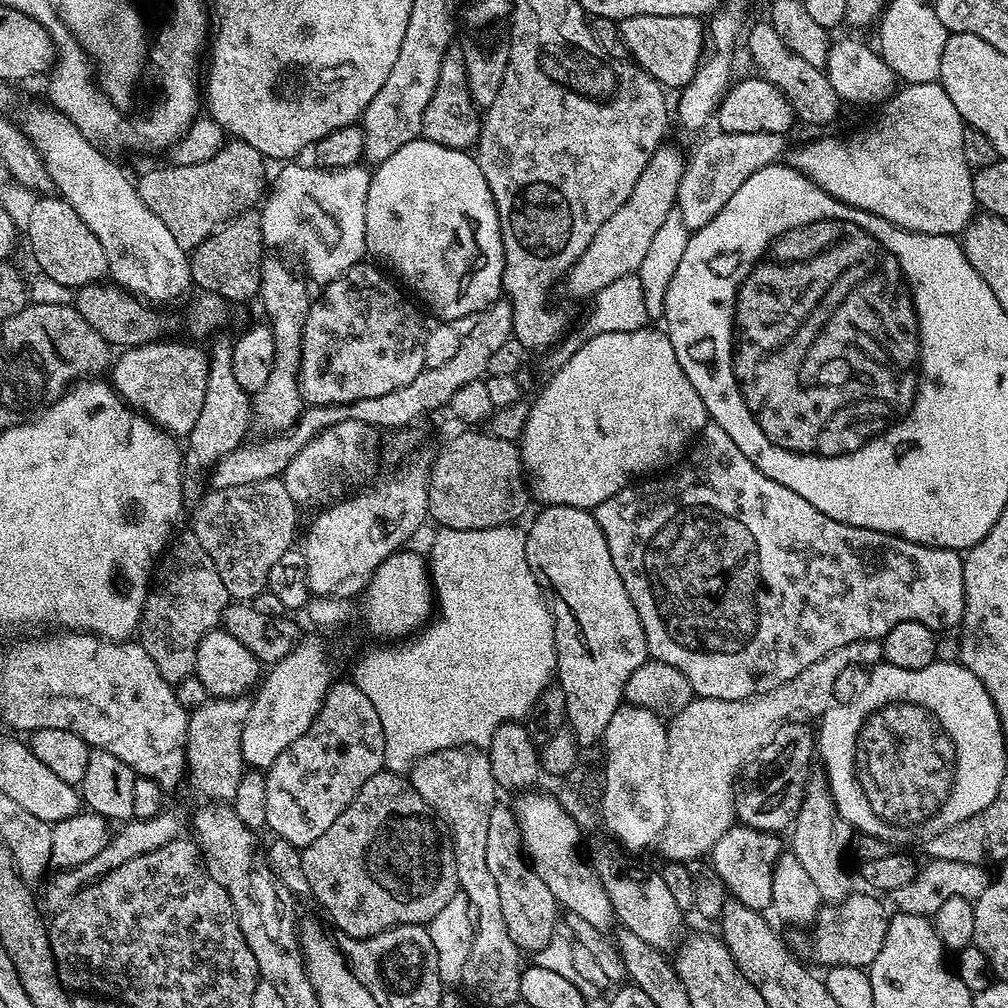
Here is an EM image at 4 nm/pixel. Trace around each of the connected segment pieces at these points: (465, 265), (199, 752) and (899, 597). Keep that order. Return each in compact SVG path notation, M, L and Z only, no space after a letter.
M417 138L406 142L402 150L394 150L390 158L375 165L372 172L370 190L366 194L366 252L369 257L377 261L389 260L392 268L428 303L430 311L444 322L455 322L463 316L475 317L490 305L501 299L504 286L504 247L502 246L502 230L498 210L494 206L494 198L490 194L490 186L486 186L486 178L482 178L482 170L478 166L475 155L463 148L447 148L438 146L438 142L430 142L423 138Z
M247 695L210 698L202 706L191 709L186 742L187 783L192 783L212 802L232 802L246 771L242 754L242 730L252 709Z
M711 422L701 430L694 447L683 457L680 466L677 472L669 471L626 485L618 490L618 494L614 494L614 498L606 498L606 502L599 504L594 509L594 515L606 538L614 569L621 575L626 594L642 622L649 657L674 666L674 670L682 670L697 697L741 700L761 696L790 682L802 674L806 666L814 666L814 662L830 654L830 650L850 646L850 642L859 640L880 640L894 630L898 622L922 622L922 626L930 626L933 630L955 629L964 617L964 556L957 549L915 544L901 536L850 526L822 514L822 510L810 506L802 494L794 494L794 490L782 486L782 482L766 478L766 474L762 474L762 470L758 470L758 466L754 466L754 462L750 462L750 458L746 458L738 446L734 446L734 438L730 438L722 426Z

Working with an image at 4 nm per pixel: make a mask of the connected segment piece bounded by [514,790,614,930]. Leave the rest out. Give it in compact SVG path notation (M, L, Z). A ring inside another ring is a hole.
M525 790L515 797L514 803L524 850L532 869L538 878L542 878L542 882L546 882L550 894L554 894L557 905L565 913L573 912L583 921L590 922L591 926L608 930L614 924L610 898L606 898L606 890L591 863L585 857L584 860L580 857L582 829L560 805L555 795L547 796L540 791Z

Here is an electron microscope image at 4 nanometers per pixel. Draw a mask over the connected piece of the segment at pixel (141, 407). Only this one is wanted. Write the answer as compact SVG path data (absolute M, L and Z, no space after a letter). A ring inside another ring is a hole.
M153 342L150 344L140 344L136 348L126 348L119 353L120 357L115 357L114 363L110 368L110 383L117 392L120 393L121 400L128 405L129 408L145 415L148 419L154 421L159 428L171 434L176 438L187 437L190 430L194 430L194 422L198 422L198 414L202 410L202 402L206 398L206 378L208 377L208 357L205 349L202 347L195 348L192 344L160 344L161 342Z

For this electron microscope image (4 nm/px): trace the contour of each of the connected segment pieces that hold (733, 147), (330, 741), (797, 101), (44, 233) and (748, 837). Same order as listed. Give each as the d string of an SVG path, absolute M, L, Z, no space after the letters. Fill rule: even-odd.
M717 131L715 135L702 141L696 153L687 157L682 182L678 186L675 211L682 214L682 222L686 222L690 230L714 222L714 214L734 198L738 186L742 186L750 174L758 174L758 170L777 163L783 157L780 155L784 152L785 137L778 132L730 134Z
M345 682L333 683L322 702L322 710L314 718L314 722L274 762L266 769L266 825L276 831L279 839L293 844L296 849L302 850L314 838L322 838L327 828L333 824L334 818L346 810L348 803L366 786L374 774L384 768L384 751L386 742L382 734L382 722L378 722L378 710L374 710L370 698L362 694L358 685Z
M764 22L764 24L756 24L753 26L752 33L748 36L748 52L752 55L753 66L760 71L757 72L759 79L778 86L778 90L784 92L786 102L790 102L792 113L801 125L803 123L828 124L835 118L840 107L842 107L842 101L838 93L834 90L834 86L830 86L828 73L818 66L810 66L810 62L805 62L803 58L798 58L798 54L794 54L794 50L790 50L786 46L786 42L782 42L782 38L778 38L778 30L774 30L771 22Z
M56 194L41 195L28 212L28 244L36 264L56 284L79 290L87 284L99 284L108 276L106 254L90 226L74 214L70 206Z
M735 823L718 842L714 842L710 853L712 868L722 878L728 895L733 900L742 902L742 906L764 910L771 905L775 864L782 853L781 837L774 832L754 830L742 823Z

